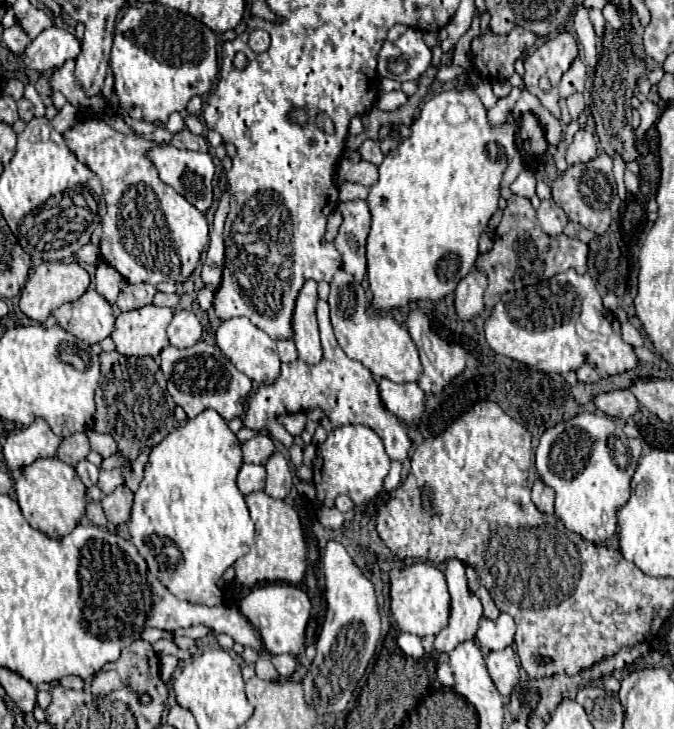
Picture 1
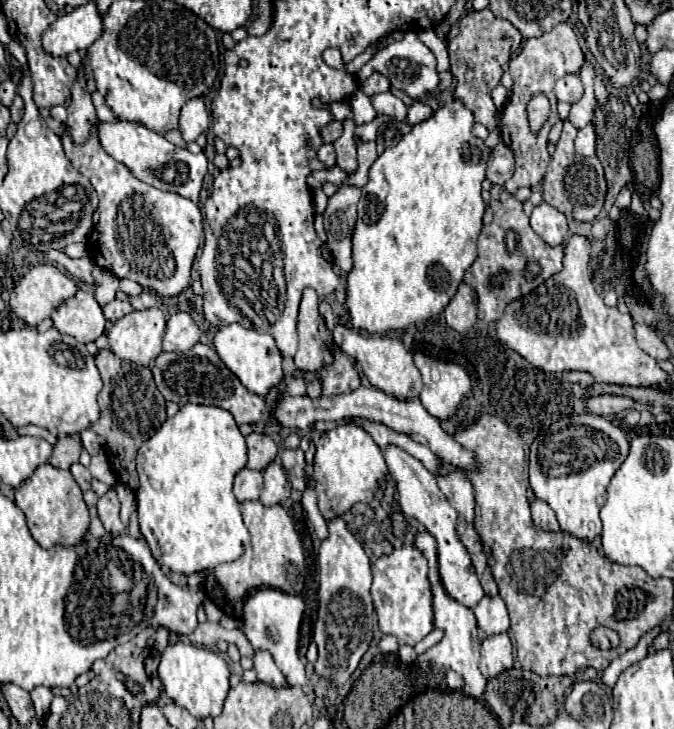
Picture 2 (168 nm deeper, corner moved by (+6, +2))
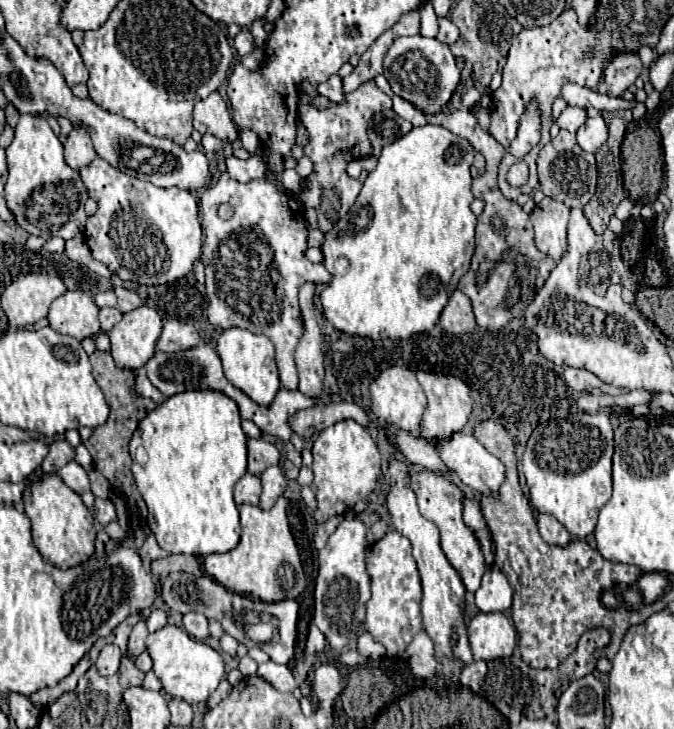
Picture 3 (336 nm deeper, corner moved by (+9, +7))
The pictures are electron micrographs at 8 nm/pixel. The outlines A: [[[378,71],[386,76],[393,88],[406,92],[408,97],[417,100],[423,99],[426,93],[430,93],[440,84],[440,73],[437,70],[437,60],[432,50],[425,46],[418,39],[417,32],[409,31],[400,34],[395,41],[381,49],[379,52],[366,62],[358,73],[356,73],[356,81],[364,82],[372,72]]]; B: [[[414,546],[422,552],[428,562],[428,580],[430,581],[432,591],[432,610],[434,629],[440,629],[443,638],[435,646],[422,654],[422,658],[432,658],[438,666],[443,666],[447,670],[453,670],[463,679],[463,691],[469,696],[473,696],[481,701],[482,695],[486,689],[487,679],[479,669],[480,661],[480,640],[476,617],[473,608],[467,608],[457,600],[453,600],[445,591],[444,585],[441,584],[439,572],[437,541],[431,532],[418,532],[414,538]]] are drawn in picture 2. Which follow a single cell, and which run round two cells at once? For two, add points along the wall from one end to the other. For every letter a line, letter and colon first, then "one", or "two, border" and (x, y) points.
A: one
B: one

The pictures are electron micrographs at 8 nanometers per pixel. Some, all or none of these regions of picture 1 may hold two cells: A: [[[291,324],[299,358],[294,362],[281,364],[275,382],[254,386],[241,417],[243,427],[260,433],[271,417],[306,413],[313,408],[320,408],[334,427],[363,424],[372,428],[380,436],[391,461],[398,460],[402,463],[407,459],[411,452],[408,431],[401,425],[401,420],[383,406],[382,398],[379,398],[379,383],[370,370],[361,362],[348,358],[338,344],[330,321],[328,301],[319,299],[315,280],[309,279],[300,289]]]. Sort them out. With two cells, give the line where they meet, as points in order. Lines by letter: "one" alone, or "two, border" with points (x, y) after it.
A: two, border (319, 299), (314, 310), (322, 355), (316, 363), (307, 363), (299, 358)

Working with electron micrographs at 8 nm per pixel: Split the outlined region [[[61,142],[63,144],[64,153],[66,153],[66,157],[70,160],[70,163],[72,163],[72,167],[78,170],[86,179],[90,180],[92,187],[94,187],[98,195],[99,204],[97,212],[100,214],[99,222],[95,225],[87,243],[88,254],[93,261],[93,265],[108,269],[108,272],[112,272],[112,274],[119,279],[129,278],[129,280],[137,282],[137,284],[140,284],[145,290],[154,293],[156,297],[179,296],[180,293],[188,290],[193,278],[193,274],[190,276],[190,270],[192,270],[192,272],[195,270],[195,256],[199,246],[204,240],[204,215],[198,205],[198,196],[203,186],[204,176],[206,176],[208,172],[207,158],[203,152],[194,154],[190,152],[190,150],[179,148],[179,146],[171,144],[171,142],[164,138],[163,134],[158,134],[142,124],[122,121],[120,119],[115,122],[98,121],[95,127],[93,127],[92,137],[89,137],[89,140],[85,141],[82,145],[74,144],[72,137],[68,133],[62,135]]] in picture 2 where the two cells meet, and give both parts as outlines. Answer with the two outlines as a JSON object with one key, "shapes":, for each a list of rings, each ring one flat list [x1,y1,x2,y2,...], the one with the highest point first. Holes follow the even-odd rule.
{"shapes":[[[122,121,100,122,95,124,102,149,114,160,124,164,137,180,150,184,158,190,184,196,194,203,199,202,200,190,206,176,207,158,200,153,179,148,171,144,163,134,158,134,137,122]],[[97,127,82,145,74,144,68,133,62,135,61,142,72,167,90,180,98,195,99,222,87,243,93,265,108,269,119,279,137,282,156,297,179,296,188,290,193,278,190,270,195,270,195,256,204,240,204,215,198,203,137,180,102,149]]]}

